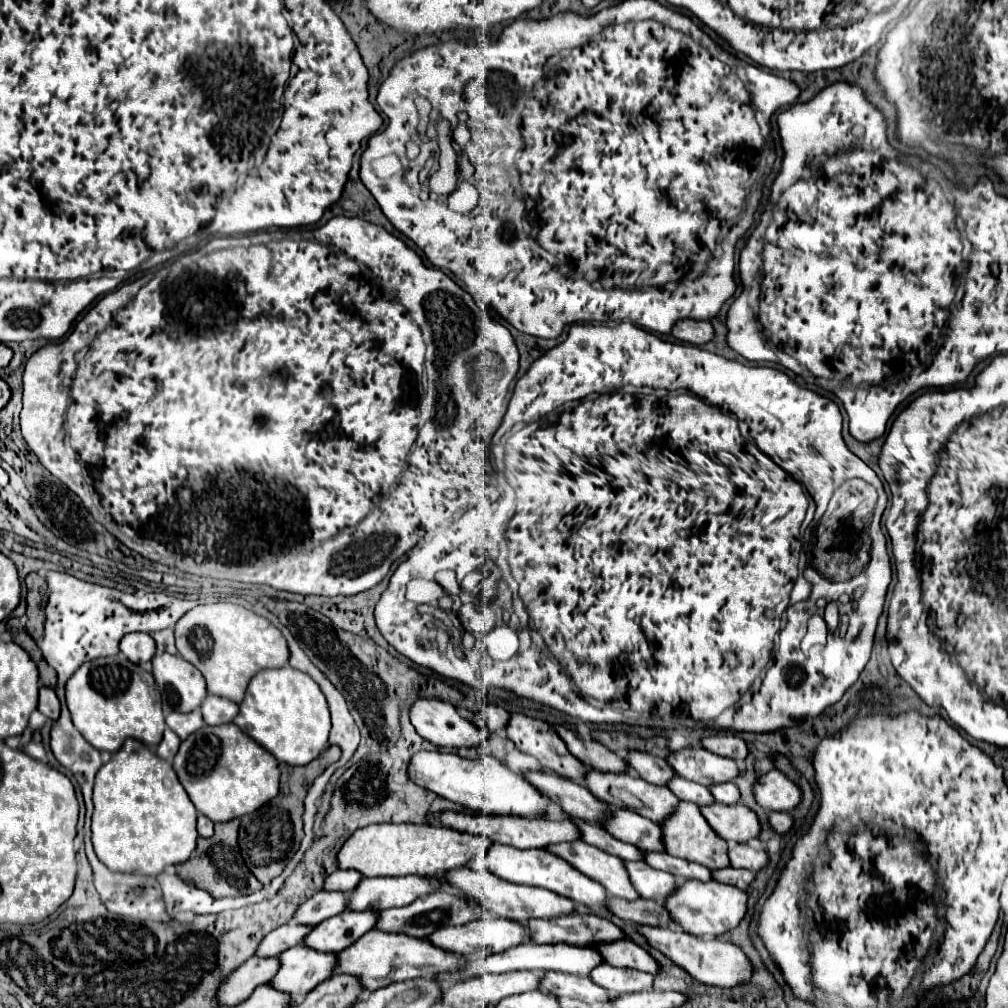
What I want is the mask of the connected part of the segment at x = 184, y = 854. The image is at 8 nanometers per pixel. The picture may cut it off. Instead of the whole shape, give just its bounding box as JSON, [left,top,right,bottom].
[92,738,196,876]

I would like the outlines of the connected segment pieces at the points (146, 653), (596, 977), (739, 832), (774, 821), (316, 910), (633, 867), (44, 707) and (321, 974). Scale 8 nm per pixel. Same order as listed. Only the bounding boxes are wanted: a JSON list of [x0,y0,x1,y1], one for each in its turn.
[[120,632,156,664],[590,964,654,994],[700,802,760,842],[768,812,792,832],[294,892,348,926],[624,860,676,898],[38,686,60,720],[268,946,336,1000]]

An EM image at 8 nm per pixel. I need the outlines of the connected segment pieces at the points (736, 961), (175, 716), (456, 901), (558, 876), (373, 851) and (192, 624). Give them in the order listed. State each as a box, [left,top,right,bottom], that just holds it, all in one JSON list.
[[634,926,750,988],[164,706,202,740],[374,890,474,938],[468,844,606,912],[336,824,488,876],[176,604,288,702]]

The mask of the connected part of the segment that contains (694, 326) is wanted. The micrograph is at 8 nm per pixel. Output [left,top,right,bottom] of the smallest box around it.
[670,320,714,346]

